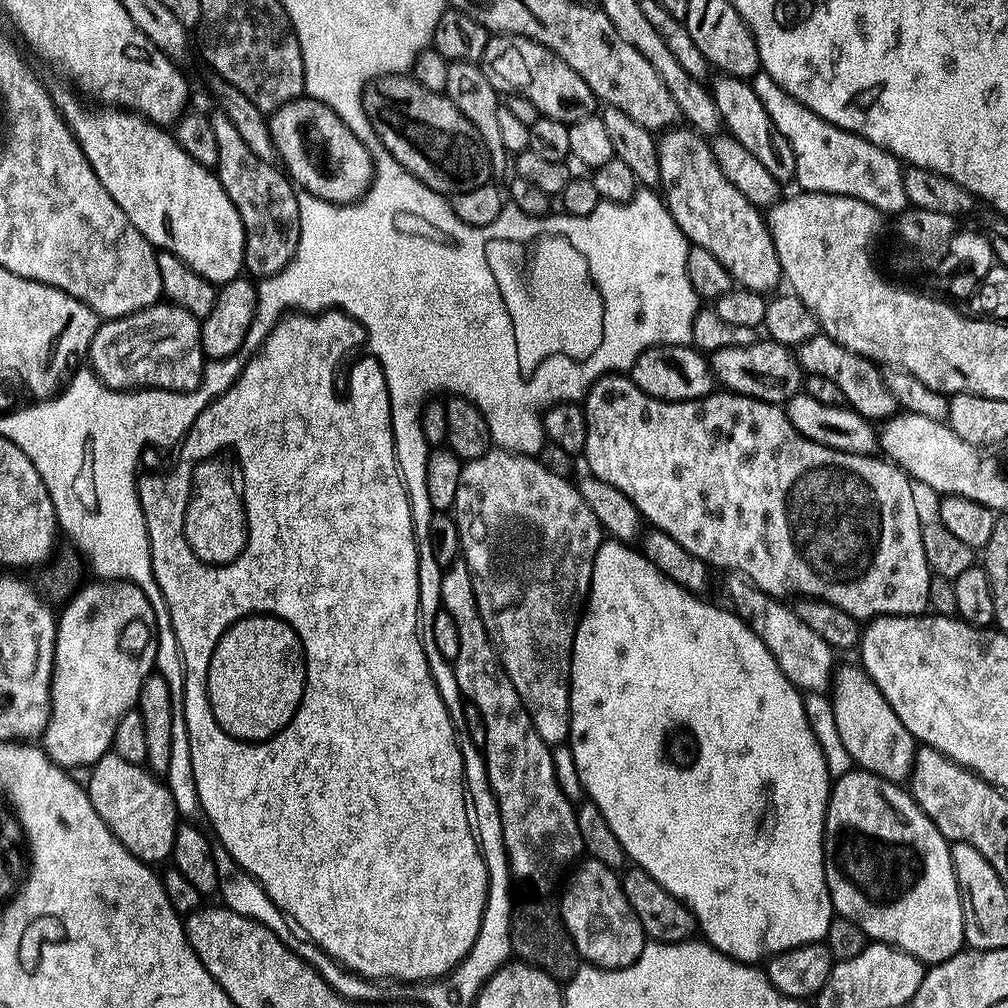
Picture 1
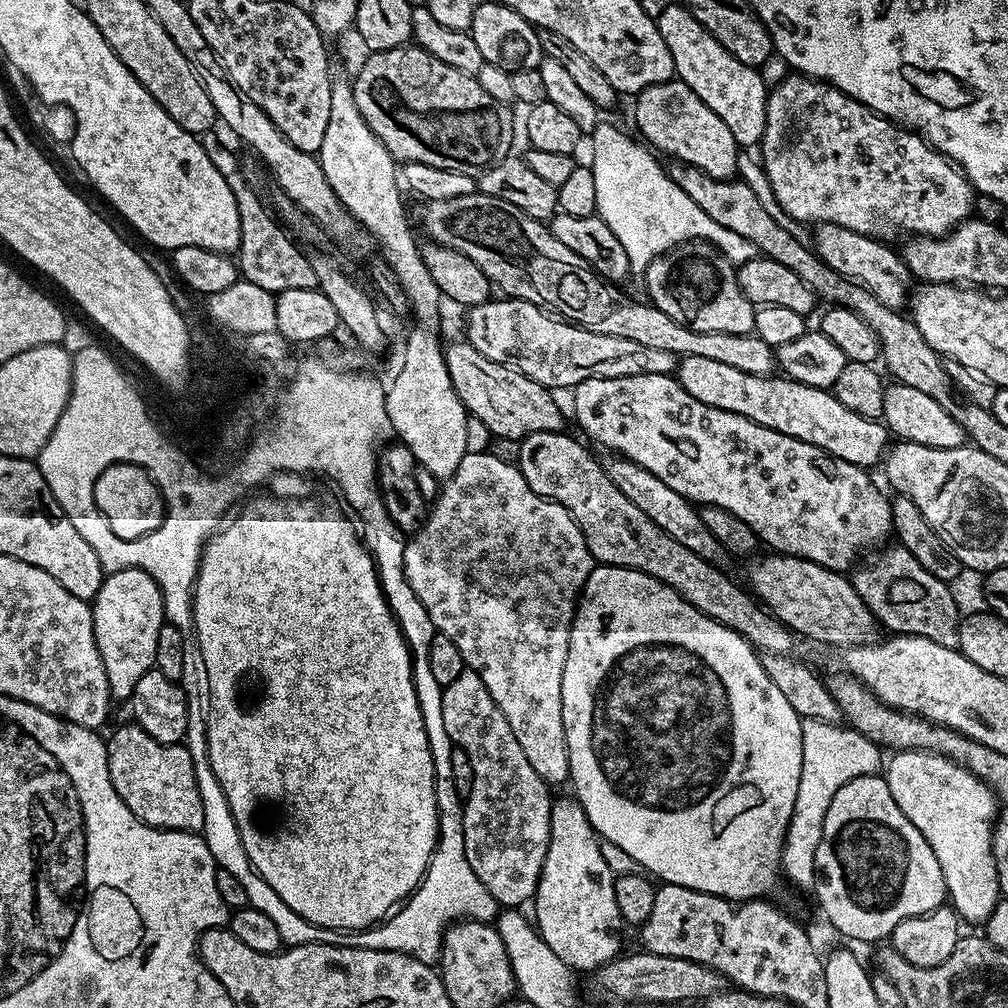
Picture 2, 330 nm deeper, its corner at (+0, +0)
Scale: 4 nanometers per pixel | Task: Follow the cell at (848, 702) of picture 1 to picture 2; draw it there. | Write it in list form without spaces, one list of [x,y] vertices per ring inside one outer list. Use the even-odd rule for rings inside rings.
[[[930,751],[896,752],[893,760],[886,764],[886,779],[890,786],[890,794],[894,794],[894,802],[898,802],[898,810],[918,826],[918,834],[926,838],[930,850],[934,850],[934,858],[938,858],[938,866],[942,866],[942,878],[946,882],[947,899],[965,925],[983,925],[990,918],[994,906],[1002,899],[998,870],[992,853],[992,825],[998,815],[996,793],[981,782],[977,776],[970,774],[962,766],[945,756]]]

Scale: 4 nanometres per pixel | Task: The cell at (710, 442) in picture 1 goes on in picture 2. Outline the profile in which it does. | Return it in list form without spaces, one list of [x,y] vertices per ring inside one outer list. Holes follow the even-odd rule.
[[[675,375],[590,378],[576,385],[574,395],[576,420],[594,443],[608,448],[604,450],[609,453],[638,462],[638,466],[662,478],[670,490],[678,490],[678,494],[693,504],[712,504],[742,518],[742,522],[777,553],[797,556],[843,573],[848,570],[844,568],[851,569],[857,563],[859,548],[872,548],[893,535],[892,501],[876,489],[865,469],[823,452],[818,446],[810,446],[810,442],[755,424],[747,416],[706,406],[698,402],[698,398],[686,394]]]

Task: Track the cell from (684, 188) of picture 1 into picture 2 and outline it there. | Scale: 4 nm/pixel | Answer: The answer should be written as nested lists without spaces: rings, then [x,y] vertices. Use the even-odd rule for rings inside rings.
[[[673,78],[664,84],[655,84],[639,93],[636,100],[636,128],[649,140],[657,153],[665,152],[673,161],[681,164],[692,164],[718,180],[731,180],[737,175],[736,163],[739,162],[738,145],[734,142],[734,134],[726,127],[726,122],[698,98],[679,80]]]

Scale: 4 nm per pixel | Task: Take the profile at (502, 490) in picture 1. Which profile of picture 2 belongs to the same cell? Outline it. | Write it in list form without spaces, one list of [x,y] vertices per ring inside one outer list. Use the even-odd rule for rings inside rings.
[[[469,450],[464,455],[462,462],[458,462],[458,470],[454,470],[449,480],[443,481],[440,495],[436,497],[428,513],[428,521],[424,523],[422,530],[411,533],[410,539],[404,545],[406,578],[414,594],[418,594],[418,602],[426,606],[426,614],[430,614],[430,622],[436,627],[437,632],[446,634],[446,638],[450,638],[450,642],[458,646],[458,654],[462,654],[465,669],[482,678],[482,686],[490,690],[490,698],[494,698],[498,710],[506,714],[506,722],[510,722],[510,730],[514,730],[514,738],[518,738],[518,746],[522,746],[522,754],[526,754],[538,778],[542,778],[550,786],[567,785],[570,780],[570,754],[566,742],[566,730],[562,722],[562,670],[566,670],[566,654],[570,646],[570,630],[572,620],[576,616],[576,605],[593,567],[594,561],[586,546],[586,538],[572,515],[558,502],[534,494],[534,490],[530,490],[530,482],[526,482],[519,467],[494,458],[490,450],[484,452]]]

